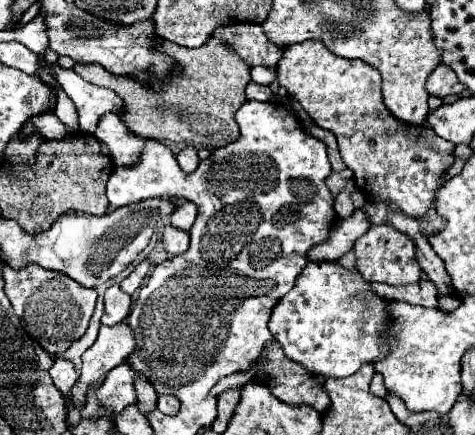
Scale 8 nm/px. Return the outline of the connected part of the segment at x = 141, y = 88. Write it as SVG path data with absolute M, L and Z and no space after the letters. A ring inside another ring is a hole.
M209 38L201 48L185 48L179 46L175 42L169 40L161 40L159 48L163 52L167 52L171 58L177 60L179 66L183 66L183 74L175 74L167 80L163 92L155 92L147 86L145 76L141 74L139 78L131 78L131 76L115 76L115 74L107 74L103 66L99 64L75 64L75 72L97 86L115 90L123 100L125 100L125 108L119 116L123 118L123 122L127 124L127 128L131 128L133 134L141 136L141 138L155 138L155 140L171 140L171 142L183 142L189 146L205 146L209 150L217 150L223 148L231 142L235 142L239 138L239 126L235 122L235 112L247 102L245 98L245 86L249 84L251 76L249 76L249 66L235 54L235 50L231 50L227 44L223 44L217 38Z

